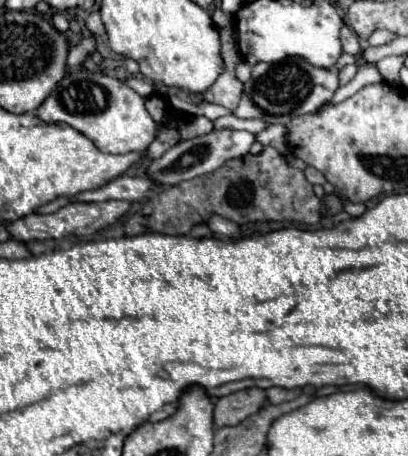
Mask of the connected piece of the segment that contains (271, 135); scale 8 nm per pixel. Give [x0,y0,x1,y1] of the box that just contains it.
[257,124,287,154]

